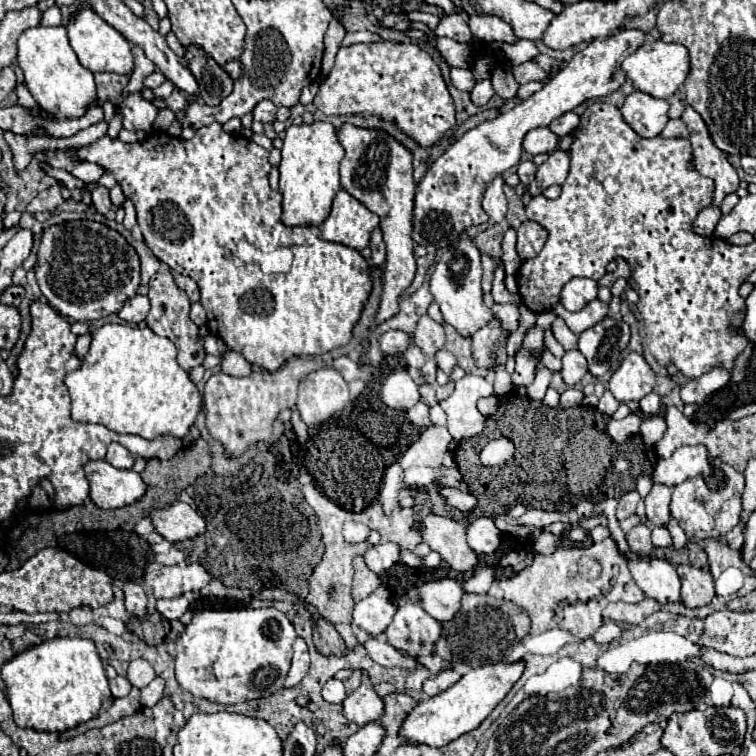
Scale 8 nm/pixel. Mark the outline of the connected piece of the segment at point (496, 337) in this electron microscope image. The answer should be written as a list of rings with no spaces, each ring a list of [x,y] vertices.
[[[496,316],[484,328],[472,334],[472,358],[480,370],[494,372],[498,366],[506,364],[508,336],[510,332],[502,328]]]

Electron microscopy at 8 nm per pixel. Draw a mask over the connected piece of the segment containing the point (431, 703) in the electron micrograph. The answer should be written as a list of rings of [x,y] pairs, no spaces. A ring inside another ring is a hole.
[[[524,662],[514,664],[488,664],[464,674],[448,690],[418,702],[418,706],[406,716],[400,726],[400,736],[408,744],[428,744],[432,748],[446,746],[448,742],[460,738],[466,732],[472,732],[482,724],[482,720],[504,700],[514,682],[520,678]]]

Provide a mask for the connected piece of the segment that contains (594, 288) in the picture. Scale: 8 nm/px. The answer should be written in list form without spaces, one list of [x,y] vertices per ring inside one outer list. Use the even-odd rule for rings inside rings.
[[[572,278],[560,294],[560,304],[570,310],[570,312],[578,312],[582,310],[588,302],[592,302],[596,298],[598,292],[598,284],[590,278]]]

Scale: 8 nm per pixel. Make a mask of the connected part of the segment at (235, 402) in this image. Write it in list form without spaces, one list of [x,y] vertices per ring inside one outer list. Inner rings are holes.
[[[290,358],[284,366],[274,372],[260,370],[252,372],[246,378],[234,378],[226,374],[214,374],[204,388],[204,410],[206,410],[206,428],[220,440],[228,456],[242,454],[248,446],[268,440],[272,436],[272,422],[284,408],[296,404],[296,390],[300,380],[314,372],[318,364],[312,358]]]

